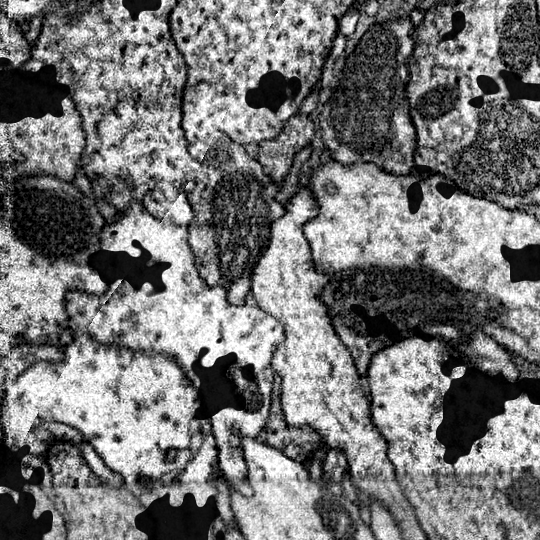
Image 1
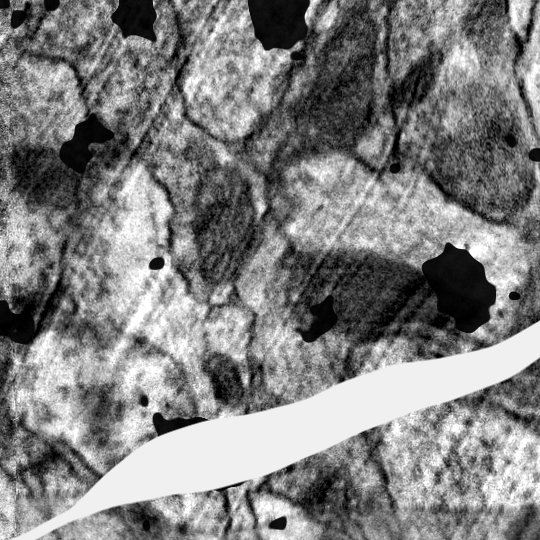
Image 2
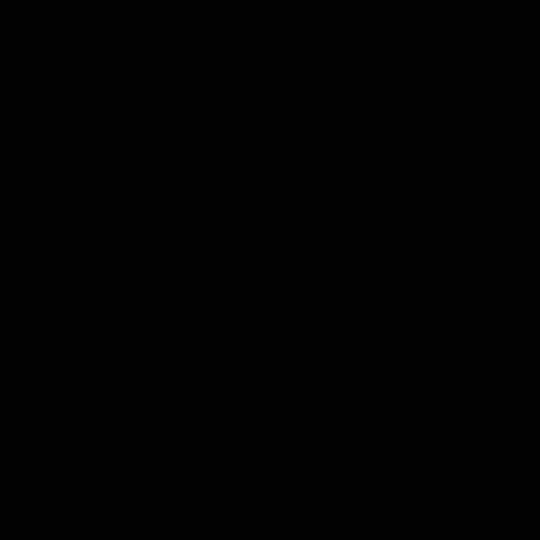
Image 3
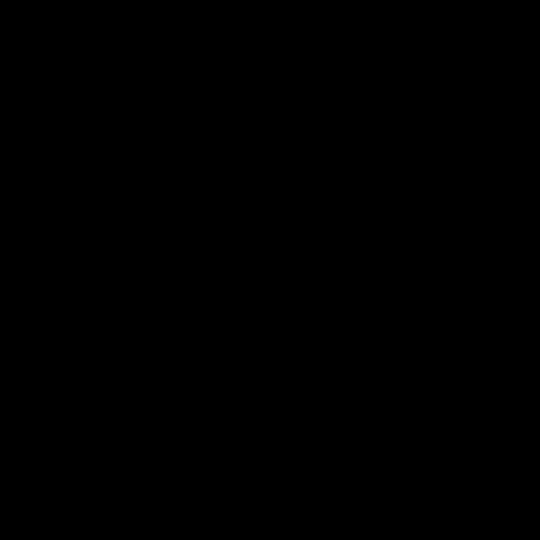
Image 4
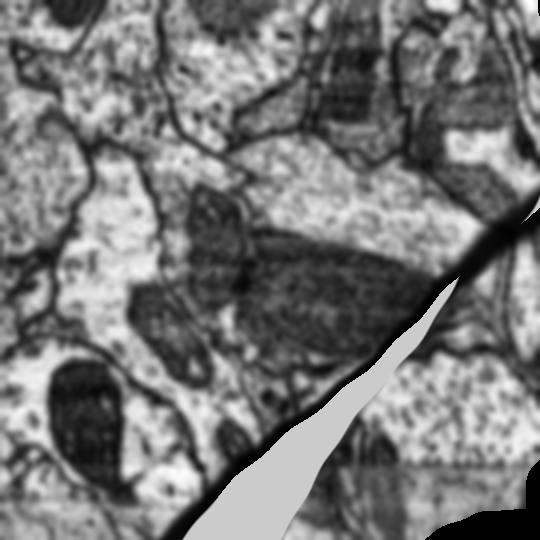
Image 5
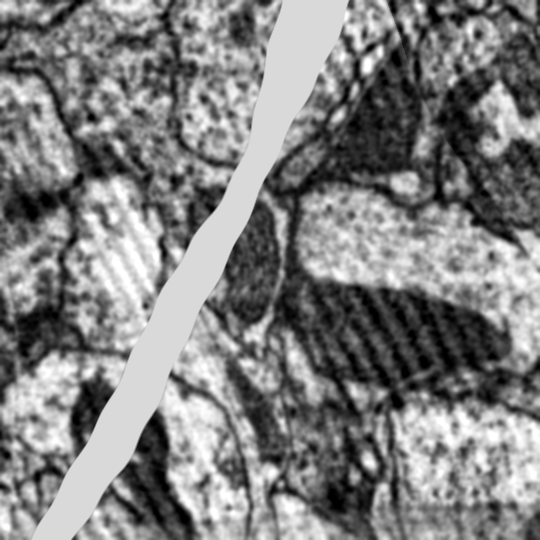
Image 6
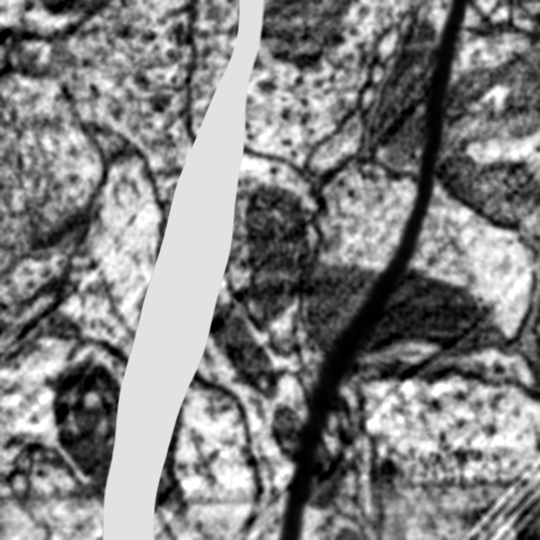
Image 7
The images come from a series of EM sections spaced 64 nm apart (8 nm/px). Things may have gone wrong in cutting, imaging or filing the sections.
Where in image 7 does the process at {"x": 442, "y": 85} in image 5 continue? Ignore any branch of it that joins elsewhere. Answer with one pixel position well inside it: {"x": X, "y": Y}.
{"x": 484, "y": 108}

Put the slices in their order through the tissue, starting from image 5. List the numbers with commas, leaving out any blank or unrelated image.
5, 7, 6, 2, 1

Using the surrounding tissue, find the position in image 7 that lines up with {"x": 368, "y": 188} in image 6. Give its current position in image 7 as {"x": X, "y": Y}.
{"x": 399, "y": 179}

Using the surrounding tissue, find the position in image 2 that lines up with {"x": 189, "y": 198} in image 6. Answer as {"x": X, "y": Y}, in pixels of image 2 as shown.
{"x": 193, "y": 175}

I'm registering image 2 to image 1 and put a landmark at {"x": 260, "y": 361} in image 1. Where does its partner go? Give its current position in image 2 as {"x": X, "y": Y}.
{"x": 241, "y": 354}

